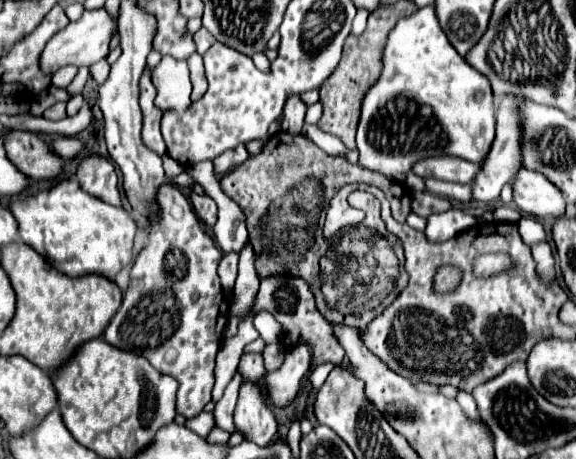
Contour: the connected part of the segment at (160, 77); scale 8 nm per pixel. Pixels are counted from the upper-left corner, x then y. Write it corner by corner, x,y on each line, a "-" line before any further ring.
169,55
163,57
161,63
151,71
151,81
157,89
155,105
161,111
189,107
191,81
189,81
189,69
185,61
171,59

